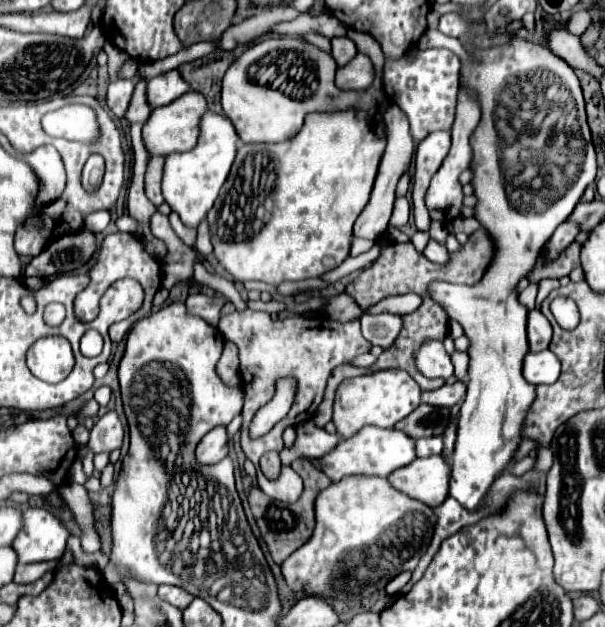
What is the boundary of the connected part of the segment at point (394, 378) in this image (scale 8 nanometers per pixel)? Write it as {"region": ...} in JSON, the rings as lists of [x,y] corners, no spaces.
{"region":[[[382,370],[350,378],[344,380],[342,386],[338,386],[332,422],[336,424],[336,430],[342,438],[352,438],[354,434],[358,434],[358,430],[362,430],[362,426],[368,424],[380,428],[394,428],[400,420],[404,420],[412,410],[416,410],[422,404],[420,396],[420,386],[404,370]]]}

